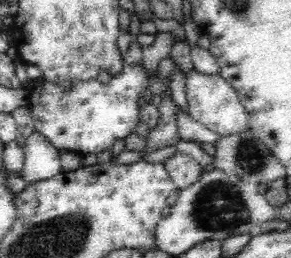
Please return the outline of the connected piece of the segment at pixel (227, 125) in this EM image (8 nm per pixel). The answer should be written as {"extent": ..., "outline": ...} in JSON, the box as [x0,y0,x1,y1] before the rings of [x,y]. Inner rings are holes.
{"extent":[185,71,250,136],"outline":[[[190,71],[186,75],[185,88],[189,114],[206,128],[213,130],[219,136],[246,132],[250,129],[250,115],[242,106],[235,89],[228,80],[222,79],[222,75]]]}

